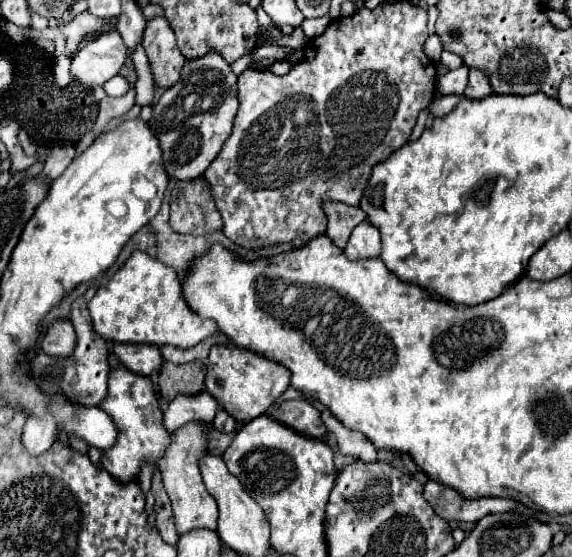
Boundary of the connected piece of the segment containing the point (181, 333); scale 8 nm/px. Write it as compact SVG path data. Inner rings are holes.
M134 251L114 277L96 291L88 309L94 331L112 343L148 343L188 349L218 333L212 319L198 317L184 303L178 273L142 251Z

